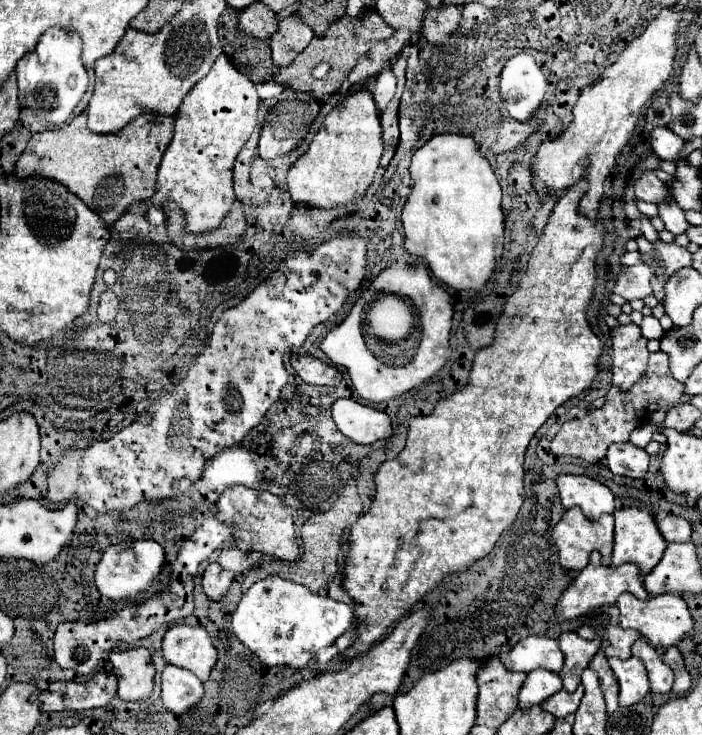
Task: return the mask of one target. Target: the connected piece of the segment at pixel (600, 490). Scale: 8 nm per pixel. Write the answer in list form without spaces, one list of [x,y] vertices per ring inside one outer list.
[[[560,475],[556,479],[562,505],[566,509],[580,507],[588,519],[600,519],[606,513],[614,513],[612,491],[590,477]]]

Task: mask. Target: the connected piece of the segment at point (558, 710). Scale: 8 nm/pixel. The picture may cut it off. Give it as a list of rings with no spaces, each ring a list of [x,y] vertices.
[[[580,685],[574,693],[568,691],[558,691],[556,695],[552,695],[552,699],[544,699],[544,703],[540,703],[540,707],[548,713],[552,713],[554,717],[568,717],[572,713],[576,713],[580,699],[584,695],[584,687]]]

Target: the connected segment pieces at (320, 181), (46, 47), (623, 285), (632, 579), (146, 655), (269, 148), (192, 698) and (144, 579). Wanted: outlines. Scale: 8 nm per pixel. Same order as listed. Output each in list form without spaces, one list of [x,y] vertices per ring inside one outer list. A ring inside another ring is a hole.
[[[354,89],[340,103],[344,105],[336,107],[326,117],[324,127],[316,133],[308,151],[288,171],[286,181],[296,205],[332,209],[344,203],[358,203],[374,181],[384,143],[380,115],[372,93],[366,89]]]
[[[48,29],[38,41],[36,49],[24,55],[24,59],[20,59],[20,63],[16,65],[20,105],[28,107],[38,117],[58,127],[64,125],[88,87],[88,75],[80,59],[80,51],[82,43],[76,33],[68,33],[62,29]]]
[[[638,263],[634,267],[624,267],[614,285],[614,293],[622,295],[626,301],[644,299],[652,295],[652,275],[654,271],[644,263]]]
[[[592,553],[588,565],[580,571],[580,575],[570,583],[570,587],[560,595],[560,603],[556,603],[556,619],[558,621],[572,621],[578,619],[582,615],[586,615],[588,611],[602,607],[602,605],[614,605],[618,601],[618,597],[628,591],[632,595],[636,595],[638,599],[648,599],[648,593],[642,587],[642,577],[636,565],[626,563],[618,569],[612,567],[604,567],[600,565],[600,553]]]
[[[128,649],[110,655],[114,675],[118,677],[118,697],[146,701],[154,687],[154,665],[148,649]]]
[[[284,91],[284,99],[280,99],[266,115],[266,121],[262,125],[260,131],[260,141],[258,141],[258,151],[262,159],[274,159],[274,157],[282,157],[288,155],[290,151],[294,151],[310,133],[312,121],[318,117],[322,103],[314,97],[314,93],[300,93],[300,91]]]
[[[166,665],[162,673],[162,703],[168,711],[172,711],[174,715],[186,713],[202,697],[204,687],[194,673],[178,669],[174,665]]]
[[[134,541],[124,549],[120,545],[110,545],[96,567],[94,583],[98,591],[112,601],[122,601],[122,599],[136,601],[138,595],[144,595],[150,589],[150,585],[158,581],[164,565],[166,565],[166,553],[164,547],[158,545],[156,541]]]

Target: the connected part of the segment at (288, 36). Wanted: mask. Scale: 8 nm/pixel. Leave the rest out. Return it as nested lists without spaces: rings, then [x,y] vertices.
[[[296,15],[284,17],[278,23],[278,31],[270,37],[270,49],[276,67],[288,67],[296,59],[296,55],[310,45],[312,37],[312,29],[300,23]]]

